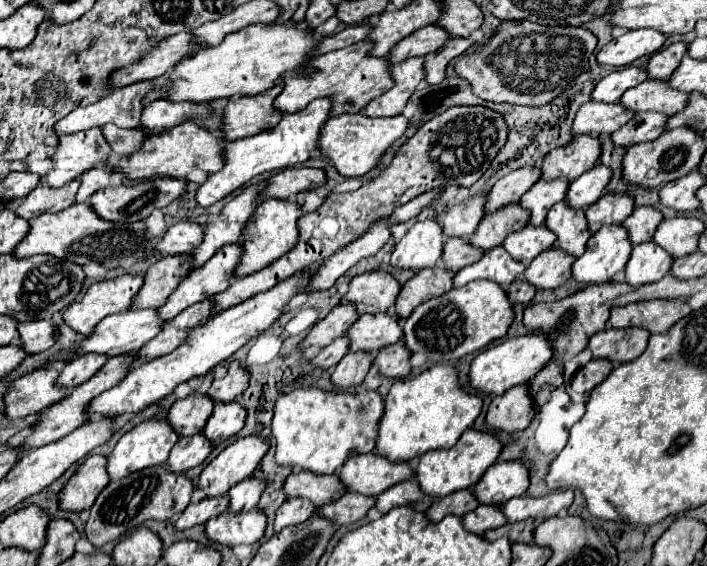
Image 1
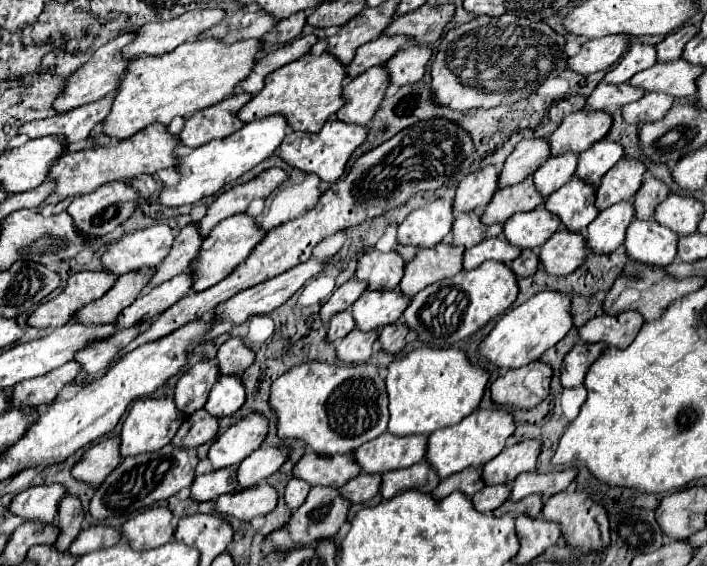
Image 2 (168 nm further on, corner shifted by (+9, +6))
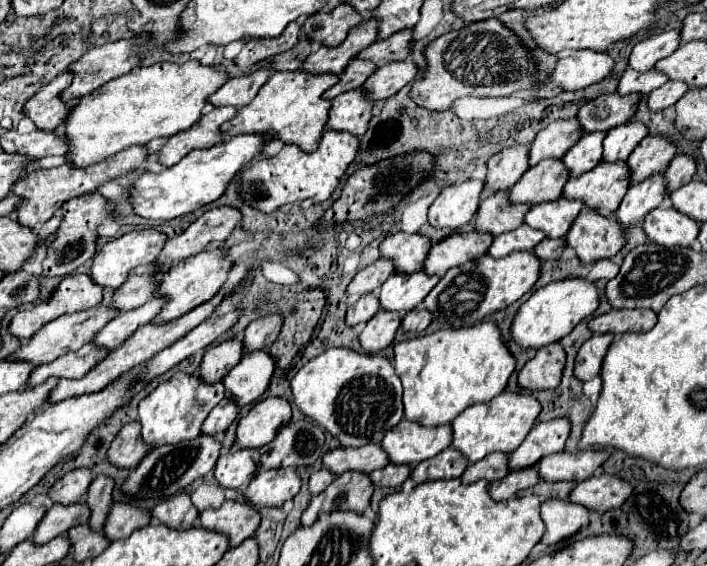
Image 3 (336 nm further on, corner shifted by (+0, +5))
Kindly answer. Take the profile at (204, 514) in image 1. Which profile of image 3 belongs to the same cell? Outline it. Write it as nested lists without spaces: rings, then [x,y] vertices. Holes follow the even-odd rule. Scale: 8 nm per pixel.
[[[240,449],[222,455],[216,463],[214,477],[224,489],[240,489],[250,483],[258,469],[258,451],[256,449]]]

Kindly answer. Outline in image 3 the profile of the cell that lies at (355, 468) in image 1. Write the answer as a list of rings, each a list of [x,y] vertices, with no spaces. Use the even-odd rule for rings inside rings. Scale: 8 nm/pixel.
[[[402,419],[394,429],[386,433],[380,445],[388,453],[390,463],[418,465],[444,451],[450,445],[450,439],[450,425],[422,427]]]

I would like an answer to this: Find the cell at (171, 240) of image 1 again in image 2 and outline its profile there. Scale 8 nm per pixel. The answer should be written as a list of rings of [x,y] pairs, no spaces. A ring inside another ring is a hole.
[[[155,224],[143,230],[123,234],[101,254],[105,272],[123,276],[141,268],[155,268],[173,244],[173,232],[167,224]]]

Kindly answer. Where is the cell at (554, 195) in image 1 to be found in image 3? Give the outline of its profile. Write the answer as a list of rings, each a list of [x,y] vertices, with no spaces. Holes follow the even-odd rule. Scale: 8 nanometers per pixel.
[[[590,133],[580,137],[580,141],[562,157],[564,167],[568,169],[570,179],[592,171],[594,165],[600,163],[602,157],[602,139],[604,133]]]

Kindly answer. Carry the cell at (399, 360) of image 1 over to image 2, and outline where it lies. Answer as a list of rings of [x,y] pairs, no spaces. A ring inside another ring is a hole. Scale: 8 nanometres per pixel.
[[[397,322],[397,324],[389,324],[381,330],[379,334],[379,342],[383,346],[383,350],[391,352],[391,354],[399,354],[405,346],[405,336],[409,334],[409,326],[405,322]]]

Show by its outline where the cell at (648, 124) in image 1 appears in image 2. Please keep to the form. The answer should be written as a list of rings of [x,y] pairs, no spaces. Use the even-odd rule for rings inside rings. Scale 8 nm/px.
[[[647,92],[643,98],[623,106],[623,118],[629,124],[647,124],[661,120],[673,106],[673,96],[661,92]]]

